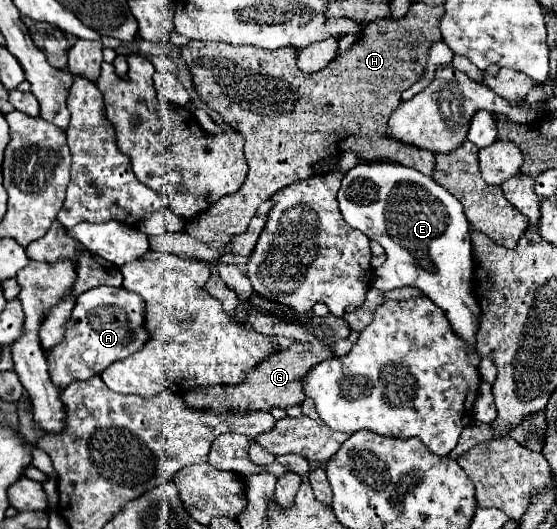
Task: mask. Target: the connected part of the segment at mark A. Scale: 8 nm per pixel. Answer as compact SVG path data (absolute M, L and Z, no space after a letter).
M95 287L79 295L73 315L67 323L65 339L49 353L49 373L57 387L65 389L77 379L101 375L111 363L121 361L139 351L149 341L145 329L145 303L123 287Z

